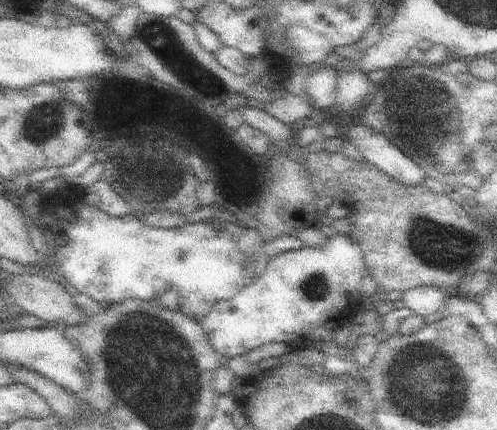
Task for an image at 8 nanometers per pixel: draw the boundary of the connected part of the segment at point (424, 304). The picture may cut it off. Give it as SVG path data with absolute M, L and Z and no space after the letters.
M417 286L409 291L404 291L400 301L415 314L425 318L444 309L447 295L447 292L438 287Z

